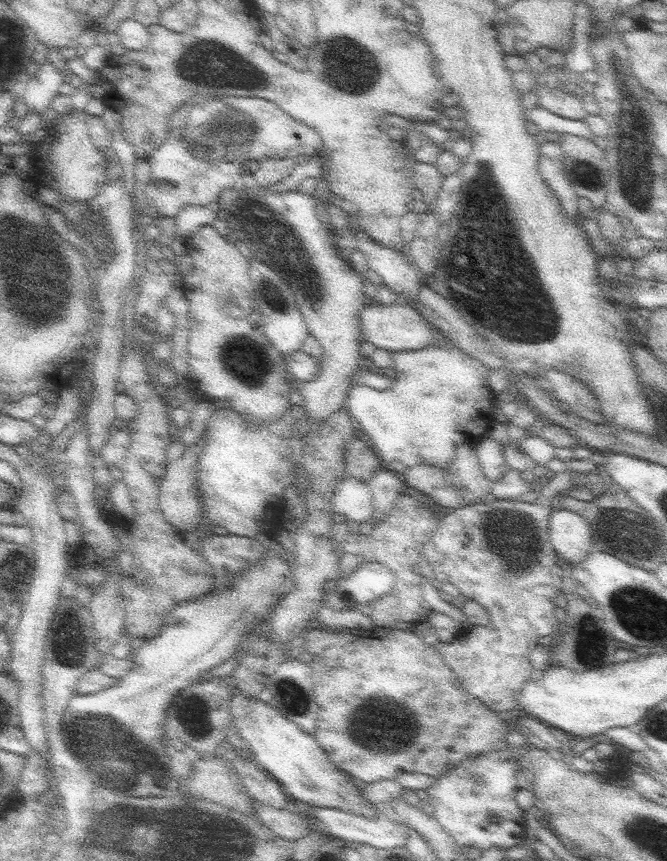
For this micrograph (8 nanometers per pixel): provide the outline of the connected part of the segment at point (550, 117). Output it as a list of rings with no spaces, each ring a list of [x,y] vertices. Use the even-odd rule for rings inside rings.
[[[535,106],[533,110],[527,110],[525,118],[529,120],[529,124],[537,126],[539,136],[547,134],[547,132],[557,132],[559,136],[563,134],[571,134],[571,136],[581,136],[581,138],[589,138],[593,142],[599,142],[597,136],[589,130],[589,126],[585,124],[585,120],[569,120],[569,118],[561,118],[553,112],[549,112],[547,108]]]

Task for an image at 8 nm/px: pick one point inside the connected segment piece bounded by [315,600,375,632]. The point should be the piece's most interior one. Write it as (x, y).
(349, 619)

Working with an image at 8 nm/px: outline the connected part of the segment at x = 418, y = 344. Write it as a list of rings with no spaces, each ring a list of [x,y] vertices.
[[[379,302],[367,304],[361,310],[361,336],[365,342],[371,342],[375,348],[385,348],[389,352],[409,352],[409,350],[419,350],[427,348],[429,344],[451,344],[451,340],[443,338],[437,328],[433,328],[427,318],[421,316],[419,310],[415,310],[409,304],[391,304],[383,306]]]

